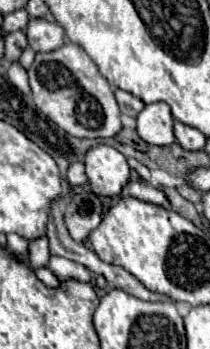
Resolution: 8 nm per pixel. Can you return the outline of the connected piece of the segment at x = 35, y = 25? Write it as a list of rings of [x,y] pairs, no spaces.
[[[30,18],[26,28],[28,46],[34,52],[52,52],[64,44],[64,30],[56,22],[48,22],[42,18]]]

